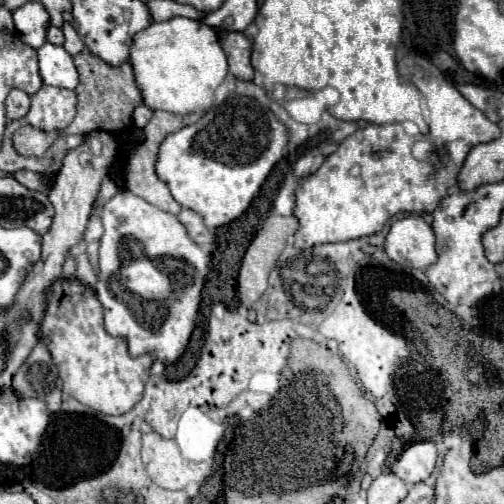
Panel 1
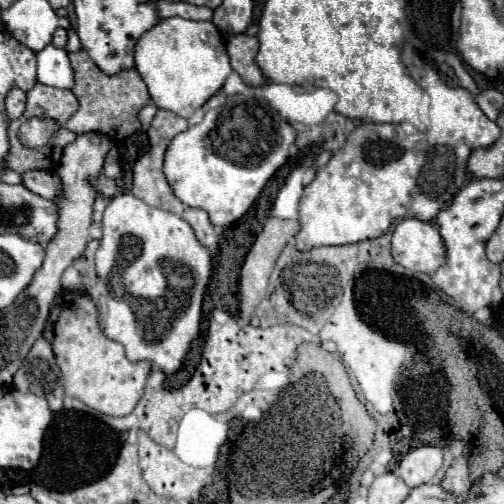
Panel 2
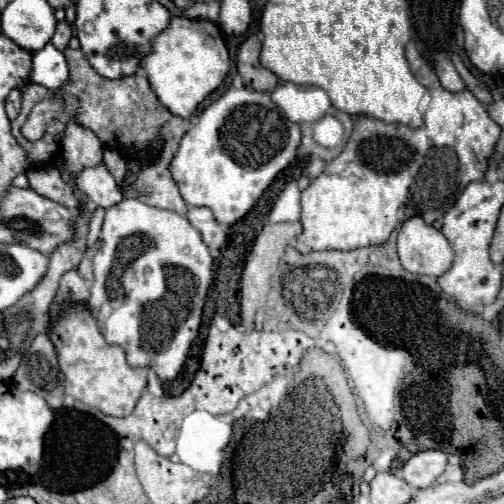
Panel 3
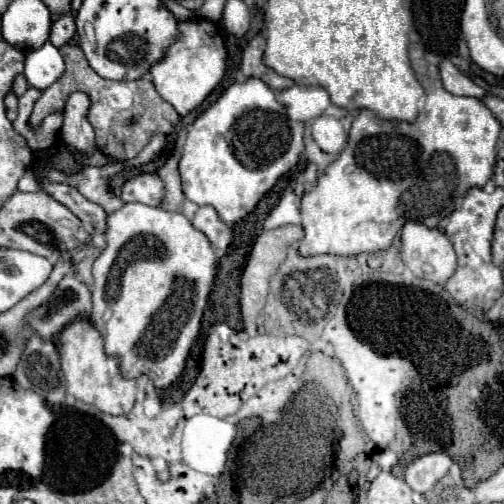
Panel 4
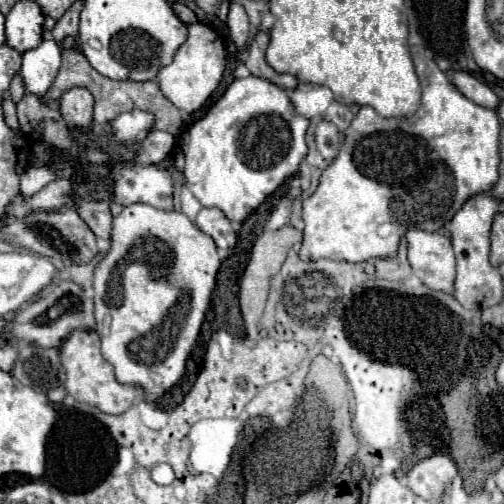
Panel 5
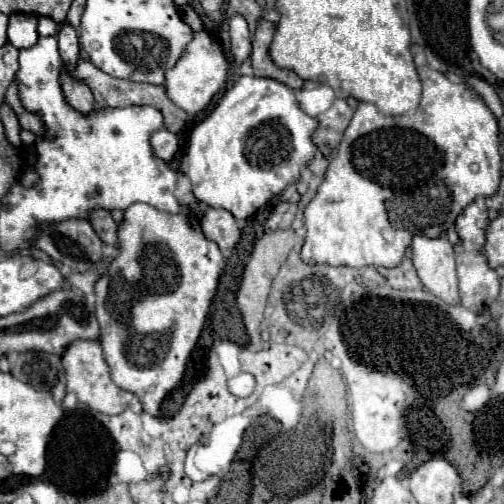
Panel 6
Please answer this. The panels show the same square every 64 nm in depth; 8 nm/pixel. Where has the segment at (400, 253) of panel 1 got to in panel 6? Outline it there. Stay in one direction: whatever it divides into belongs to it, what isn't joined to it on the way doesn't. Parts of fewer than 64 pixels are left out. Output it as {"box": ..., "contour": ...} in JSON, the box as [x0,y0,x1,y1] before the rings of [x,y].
{"box":[412,234,458,302],"contour":[[[418,234],[412,238],[412,262],[428,292],[442,298],[444,302],[458,300],[458,278],[454,264],[454,248],[448,238],[428,238]]]}

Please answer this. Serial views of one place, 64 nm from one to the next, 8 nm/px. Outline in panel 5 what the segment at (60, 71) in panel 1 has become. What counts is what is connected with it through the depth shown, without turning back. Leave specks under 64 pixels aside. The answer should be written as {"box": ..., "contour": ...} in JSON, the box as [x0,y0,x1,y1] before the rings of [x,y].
{"box":[20,40,62,96],"contour":[[[42,40],[38,48],[24,52],[20,76],[24,78],[26,92],[44,96],[50,84],[54,82],[60,64],[62,64],[60,46],[54,40]]]}

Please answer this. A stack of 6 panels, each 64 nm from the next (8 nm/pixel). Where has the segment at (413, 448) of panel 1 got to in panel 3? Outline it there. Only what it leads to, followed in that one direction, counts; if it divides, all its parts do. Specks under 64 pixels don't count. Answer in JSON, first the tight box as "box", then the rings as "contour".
{"box":[402,450,446,488],"contour":[[[422,450],[404,462],[402,478],[412,488],[426,488],[444,472],[444,466],[446,454],[442,450]]]}

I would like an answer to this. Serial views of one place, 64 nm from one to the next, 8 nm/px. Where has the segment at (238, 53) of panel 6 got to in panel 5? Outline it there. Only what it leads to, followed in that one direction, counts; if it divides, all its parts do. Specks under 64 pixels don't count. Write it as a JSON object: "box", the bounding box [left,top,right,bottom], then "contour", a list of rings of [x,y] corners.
{"box":[226,2,250,48],"contour":[[[230,2],[228,22],[226,24],[228,24],[230,38],[234,40],[234,44],[238,48],[244,48],[246,46],[246,40],[248,40],[248,30],[250,30],[250,24],[248,24],[248,16],[246,16],[244,6],[240,6],[238,2]]]}

